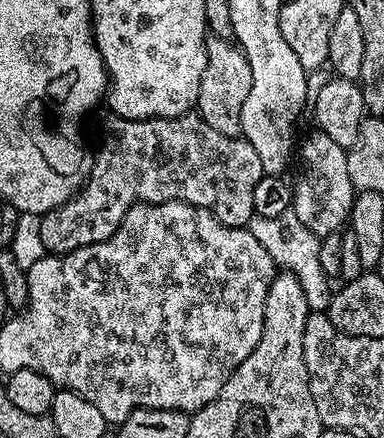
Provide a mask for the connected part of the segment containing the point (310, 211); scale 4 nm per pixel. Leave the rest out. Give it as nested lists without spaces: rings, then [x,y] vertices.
[[[320,130],[303,139],[299,144],[299,160],[301,165],[297,168],[297,180],[293,185],[292,210],[298,215],[311,233],[322,237],[332,232],[341,232],[346,227],[349,211],[353,209],[355,189],[348,177],[348,154],[338,142],[329,138]]]

